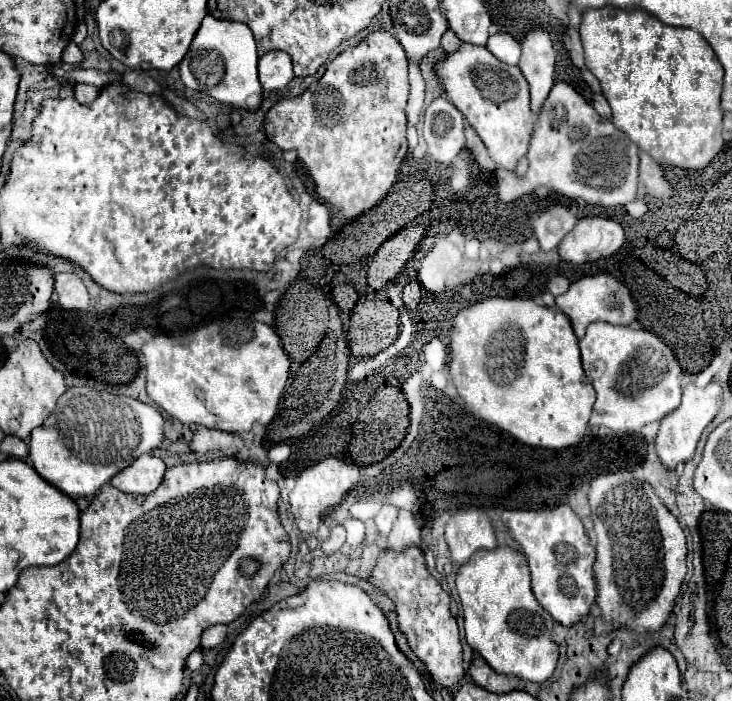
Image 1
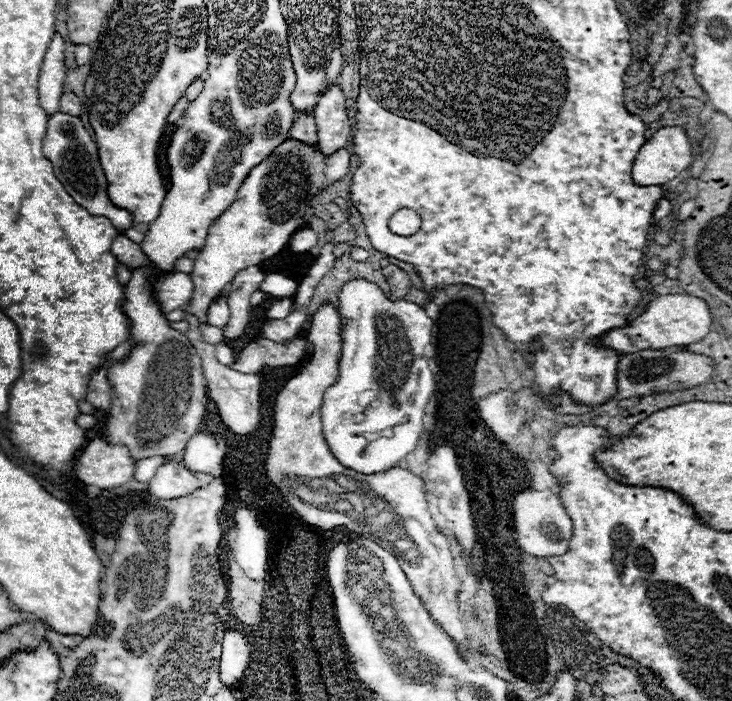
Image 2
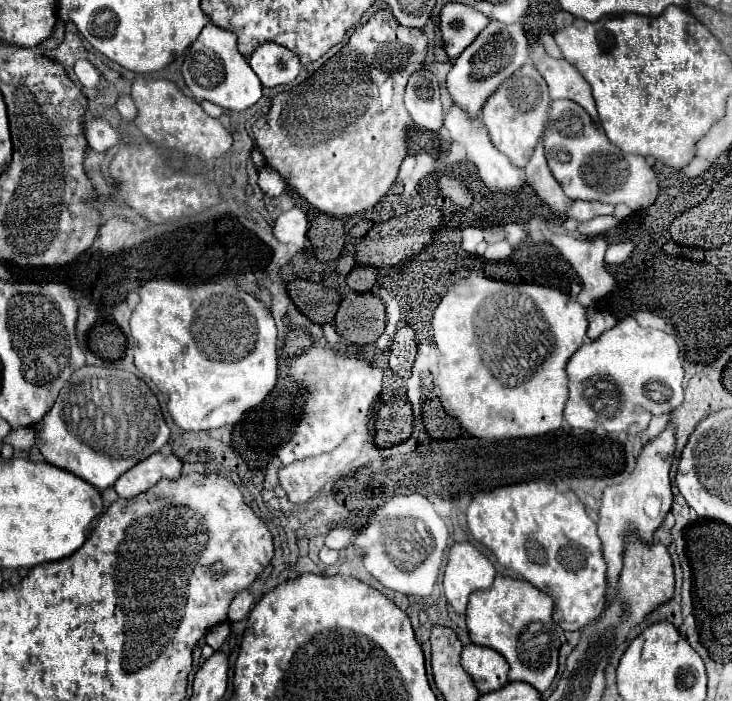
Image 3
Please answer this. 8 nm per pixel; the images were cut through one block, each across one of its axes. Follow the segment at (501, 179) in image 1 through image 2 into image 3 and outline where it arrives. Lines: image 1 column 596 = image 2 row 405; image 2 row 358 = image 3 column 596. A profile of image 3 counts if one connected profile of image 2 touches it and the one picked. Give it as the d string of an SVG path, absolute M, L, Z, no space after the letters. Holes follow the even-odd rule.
M552 102L544 142L548 166L564 194L572 200L600 200L608 204L624 202L632 210L640 210L648 208L658 196L656 174L646 164L644 156L622 154L622 150L618 150L618 146L606 138L604 130L576 102ZM576 128L580 128L580 134L576 134ZM570 152L574 152L574 160L570 160Z

